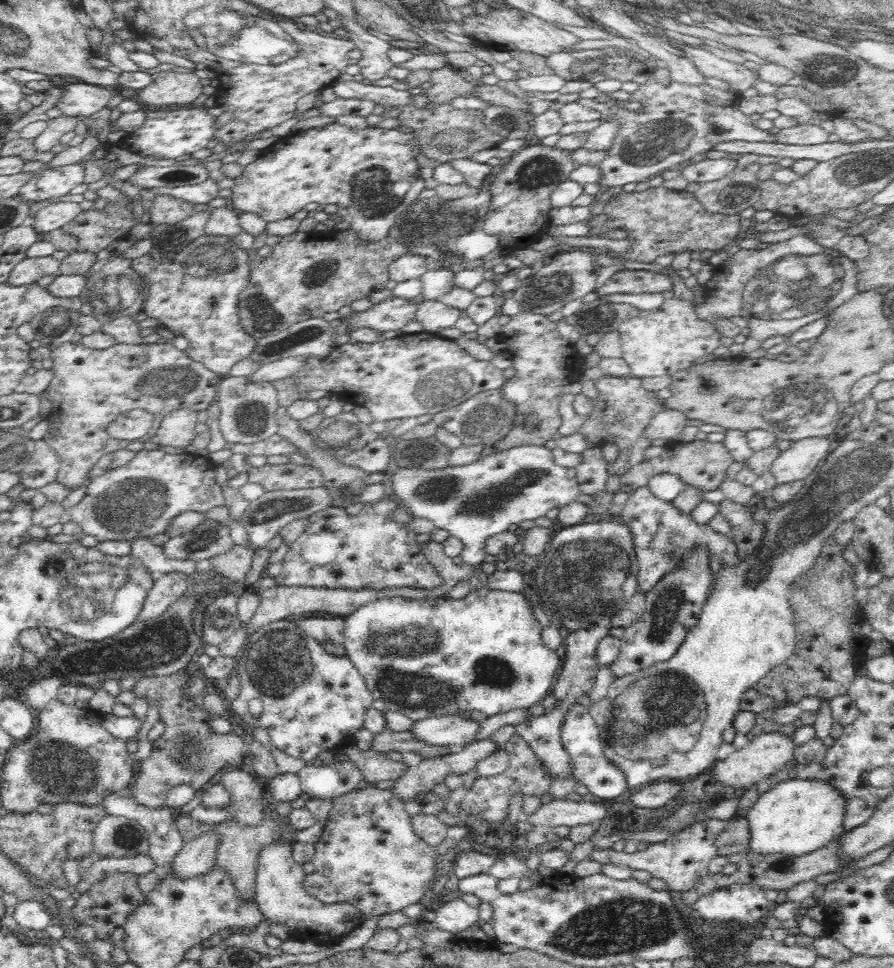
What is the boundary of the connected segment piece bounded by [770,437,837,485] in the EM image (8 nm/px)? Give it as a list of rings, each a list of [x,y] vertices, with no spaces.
[[[806,437],[804,440],[793,441],[790,447],[781,451],[780,456],[772,462],[770,471],[777,484],[788,484],[810,476],[820,461],[830,453],[836,439]]]

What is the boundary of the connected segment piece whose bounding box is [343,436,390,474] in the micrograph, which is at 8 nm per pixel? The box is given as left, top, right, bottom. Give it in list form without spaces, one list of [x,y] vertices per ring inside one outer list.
[[[378,436],[378,440],[366,444],[360,450],[350,452],[344,458],[344,465],[360,467],[366,471],[366,474],[374,474],[375,472],[383,472],[384,468],[390,462],[390,448],[384,440],[380,440],[382,436]]]

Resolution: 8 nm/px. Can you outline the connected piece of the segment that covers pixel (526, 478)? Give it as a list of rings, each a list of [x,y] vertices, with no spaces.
[[[442,444],[424,460],[418,460],[424,452],[411,454],[411,446],[403,451],[403,457],[408,454],[408,458],[398,460],[402,470],[392,474],[386,486],[404,501],[412,517],[427,518],[436,529],[444,529],[462,541],[464,548],[460,555],[470,565],[484,562],[483,548],[490,536],[509,531],[512,524],[534,521],[548,510],[563,507],[580,496],[575,469],[557,465],[552,451],[544,445],[517,446],[464,466],[448,466],[451,450]]]

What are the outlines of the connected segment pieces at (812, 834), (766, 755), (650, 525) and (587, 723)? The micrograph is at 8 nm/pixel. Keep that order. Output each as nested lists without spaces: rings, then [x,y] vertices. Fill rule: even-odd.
[[[786,780],[763,793],[745,819],[749,826],[749,852],[755,855],[806,855],[824,846],[842,830],[845,801],[832,786],[816,780]]]
[[[775,731],[769,734],[762,734],[755,737],[749,744],[736,749],[735,752],[725,760],[718,761],[711,769],[713,781],[716,781],[721,789],[730,787],[732,789],[746,789],[756,786],[756,784],[770,775],[776,773],[790,761],[794,759],[794,752],[797,745],[787,732]]]
[[[647,486],[629,493],[618,520],[632,533],[635,564],[639,567],[637,586],[641,592],[650,592],[660,579],[678,570],[692,554],[702,550],[709,558],[720,560],[720,564],[723,564],[721,570],[730,570],[739,562],[736,543],[727,534],[715,532],[709,524],[693,521],[690,514],[680,511],[672,501],[654,496]]]
[[[574,703],[568,710],[561,727],[561,745],[571,757],[575,769],[575,781],[585,785],[592,795],[610,800],[610,798],[618,798],[626,791],[626,774],[606,759],[604,741],[600,738],[598,726],[589,714],[588,707]]]

